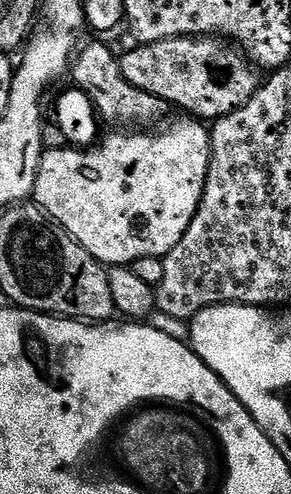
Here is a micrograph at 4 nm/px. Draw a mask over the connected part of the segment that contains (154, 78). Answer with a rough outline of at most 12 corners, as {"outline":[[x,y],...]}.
{"outline":[[180,36],[119,57],[130,86],[204,122],[241,108],[239,45]]}

